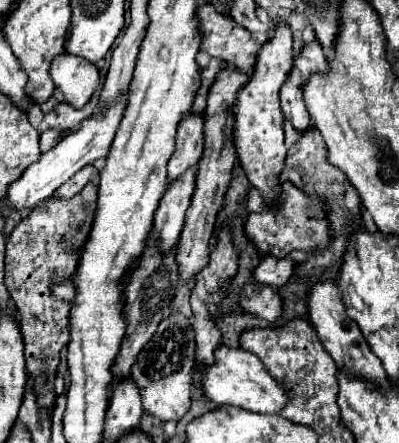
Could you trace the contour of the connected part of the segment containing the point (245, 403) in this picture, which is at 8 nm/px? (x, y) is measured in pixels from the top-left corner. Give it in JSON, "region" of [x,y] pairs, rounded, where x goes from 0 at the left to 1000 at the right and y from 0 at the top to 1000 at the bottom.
{"region":[[[549,783],[539,792],[539,824],[499,833],[489,828],[484,851],[499,851],[499,865],[514,883],[514,892],[549,910],[549,914],[589,914],[634,932],[674,932],[674,937],[699,937],[709,919],[724,905],[719,878],[679,851],[679,842],[664,833],[654,810],[614,788],[574,788],[574,783]]]}

